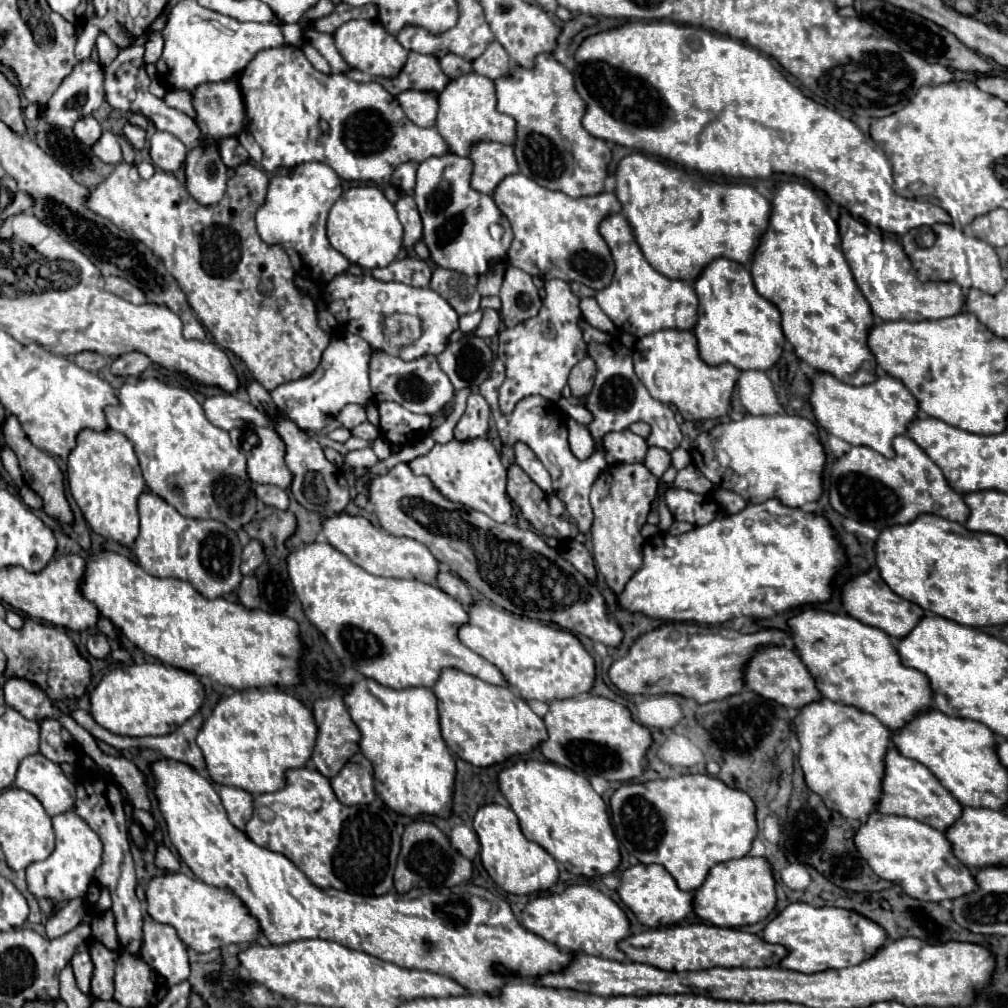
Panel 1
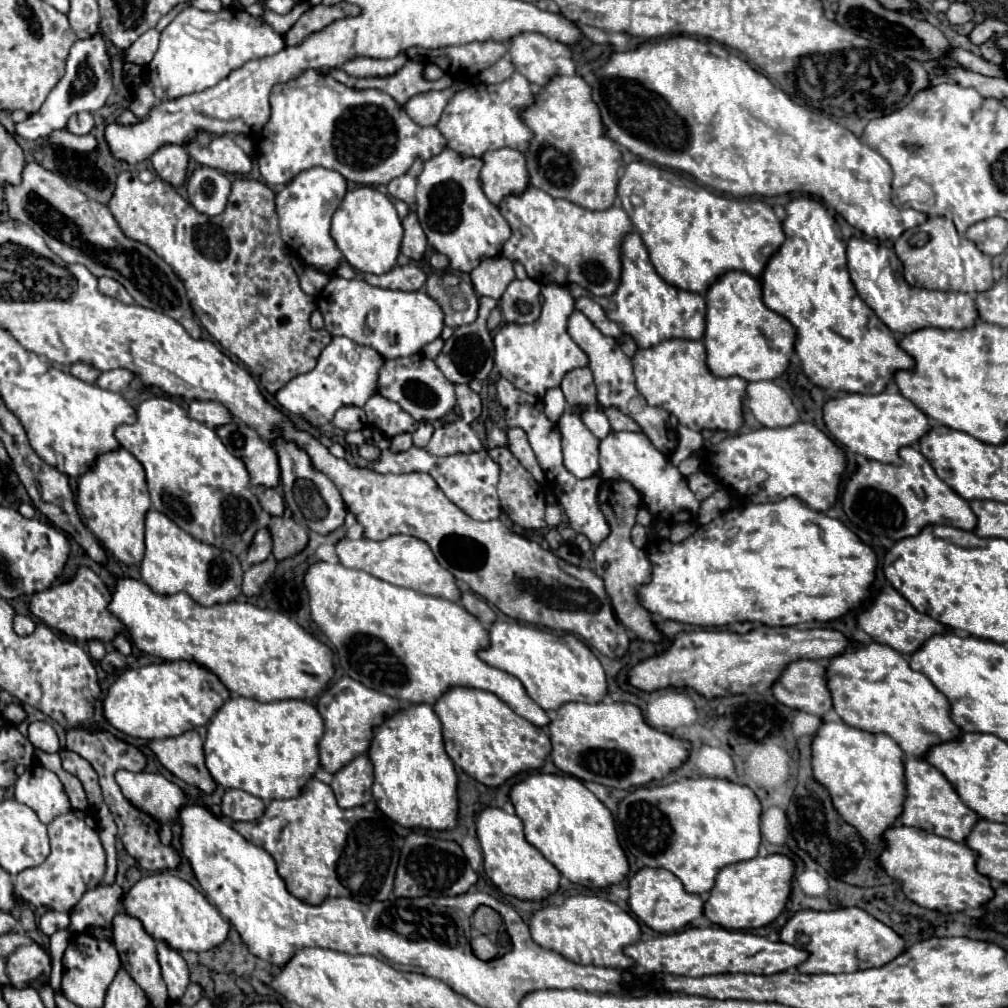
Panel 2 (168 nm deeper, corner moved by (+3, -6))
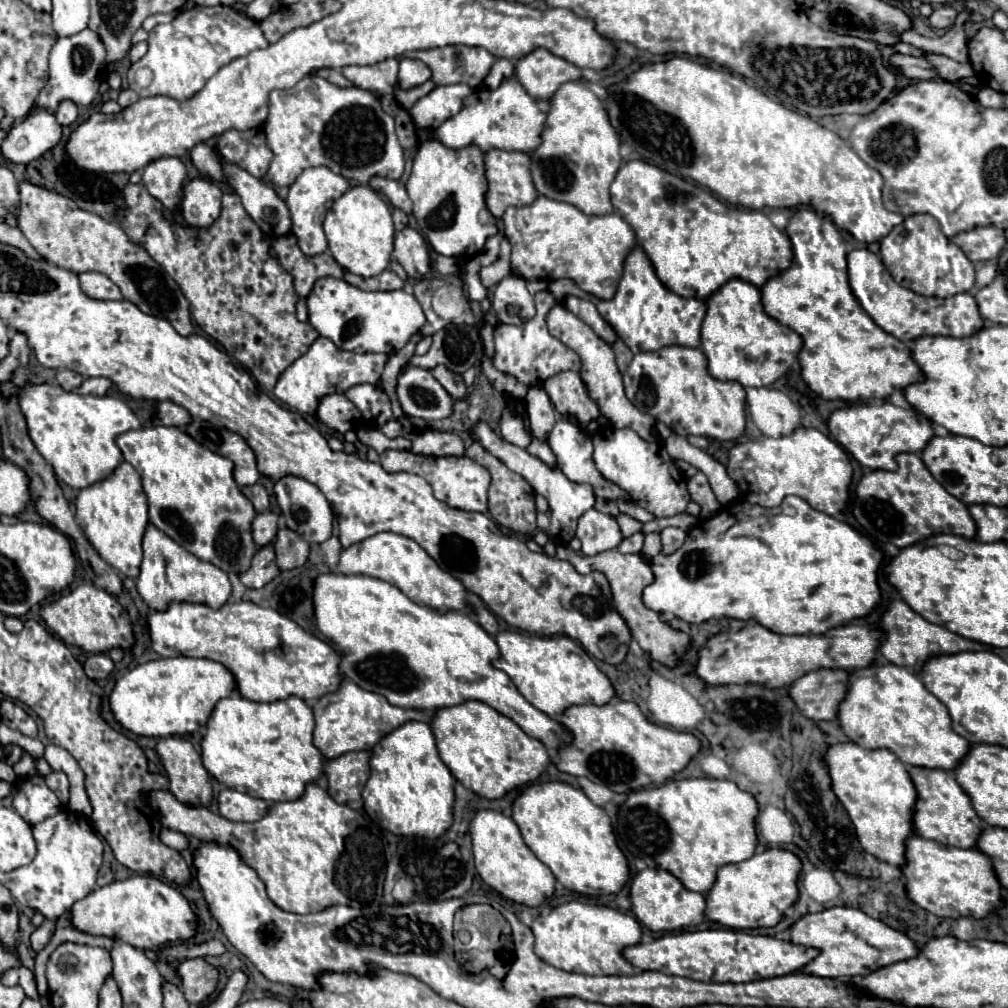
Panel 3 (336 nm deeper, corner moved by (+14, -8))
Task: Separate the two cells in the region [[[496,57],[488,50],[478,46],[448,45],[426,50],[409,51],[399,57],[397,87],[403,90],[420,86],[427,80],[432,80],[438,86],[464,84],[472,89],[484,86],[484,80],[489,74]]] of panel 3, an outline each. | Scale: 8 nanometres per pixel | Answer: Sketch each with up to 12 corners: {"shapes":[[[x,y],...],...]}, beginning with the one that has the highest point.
{"shapes":[[[478,46],[409,51],[438,86],[484,86],[496,57]],[[399,57],[397,87],[409,90],[430,79],[418,59]]]}

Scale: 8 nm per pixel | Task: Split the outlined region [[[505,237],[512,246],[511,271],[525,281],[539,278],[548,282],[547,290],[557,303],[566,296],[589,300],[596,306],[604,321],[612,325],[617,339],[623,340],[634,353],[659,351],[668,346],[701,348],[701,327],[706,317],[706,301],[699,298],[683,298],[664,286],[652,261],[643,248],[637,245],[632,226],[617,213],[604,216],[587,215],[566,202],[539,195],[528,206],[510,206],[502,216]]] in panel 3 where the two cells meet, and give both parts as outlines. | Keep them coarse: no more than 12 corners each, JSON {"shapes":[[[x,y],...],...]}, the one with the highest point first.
{"shapes":[[[543,195],[501,220],[512,274],[616,295],[637,245],[619,214]],[[639,245],[611,300],[568,278],[557,303],[592,302],[634,355],[701,348],[706,301],[666,288]]]}

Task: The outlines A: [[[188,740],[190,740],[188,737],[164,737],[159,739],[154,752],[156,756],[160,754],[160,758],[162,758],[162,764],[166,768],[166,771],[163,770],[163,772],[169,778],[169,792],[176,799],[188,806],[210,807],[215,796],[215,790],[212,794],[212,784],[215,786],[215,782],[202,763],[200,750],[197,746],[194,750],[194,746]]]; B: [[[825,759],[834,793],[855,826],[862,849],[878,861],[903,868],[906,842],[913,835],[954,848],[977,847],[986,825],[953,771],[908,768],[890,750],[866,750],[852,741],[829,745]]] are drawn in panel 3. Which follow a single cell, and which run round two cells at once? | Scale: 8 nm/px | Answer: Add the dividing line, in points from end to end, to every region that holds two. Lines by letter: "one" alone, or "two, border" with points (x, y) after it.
A: one
B: two, border (909, 768), (908, 772), (917, 795), (912, 815), (913, 831), (915, 834)

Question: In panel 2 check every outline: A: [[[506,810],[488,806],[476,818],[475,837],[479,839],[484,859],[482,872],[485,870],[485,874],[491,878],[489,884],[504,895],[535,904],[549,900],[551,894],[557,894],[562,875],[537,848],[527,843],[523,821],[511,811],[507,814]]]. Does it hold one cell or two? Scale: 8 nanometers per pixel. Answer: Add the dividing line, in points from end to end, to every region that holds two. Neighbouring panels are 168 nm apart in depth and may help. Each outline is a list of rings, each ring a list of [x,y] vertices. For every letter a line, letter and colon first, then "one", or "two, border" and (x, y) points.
A: one

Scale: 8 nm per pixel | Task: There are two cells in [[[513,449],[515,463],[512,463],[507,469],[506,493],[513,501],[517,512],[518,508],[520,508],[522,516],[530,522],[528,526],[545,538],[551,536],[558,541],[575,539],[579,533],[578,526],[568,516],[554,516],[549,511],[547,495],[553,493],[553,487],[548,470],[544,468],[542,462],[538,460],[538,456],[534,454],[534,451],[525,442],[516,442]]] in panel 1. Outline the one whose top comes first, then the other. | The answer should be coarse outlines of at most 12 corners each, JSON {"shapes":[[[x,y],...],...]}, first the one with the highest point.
{"shapes":[[[525,442],[514,444],[515,464],[549,495],[550,473]],[[518,464],[507,469],[506,493],[528,526],[545,538],[575,539],[568,516],[549,511],[547,494]]]}

